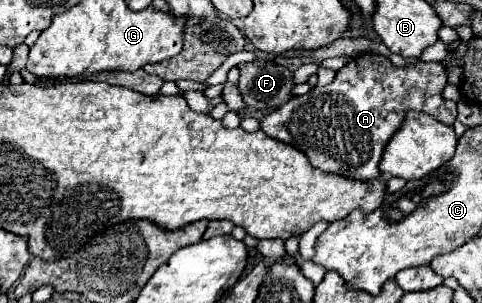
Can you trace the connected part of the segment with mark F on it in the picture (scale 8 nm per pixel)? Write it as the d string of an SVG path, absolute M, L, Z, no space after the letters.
M256 59L254 63L240 63L238 89L248 107L258 111L274 111L292 99L296 87L292 71L274 61Z

